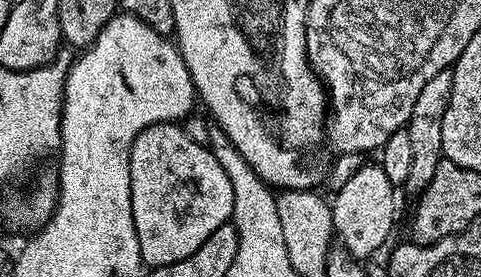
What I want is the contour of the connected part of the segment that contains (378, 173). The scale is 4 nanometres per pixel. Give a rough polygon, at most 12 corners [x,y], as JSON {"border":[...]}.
{"border":[[377,163],[331,201],[335,237],[371,257],[391,237],[395,193]]}

